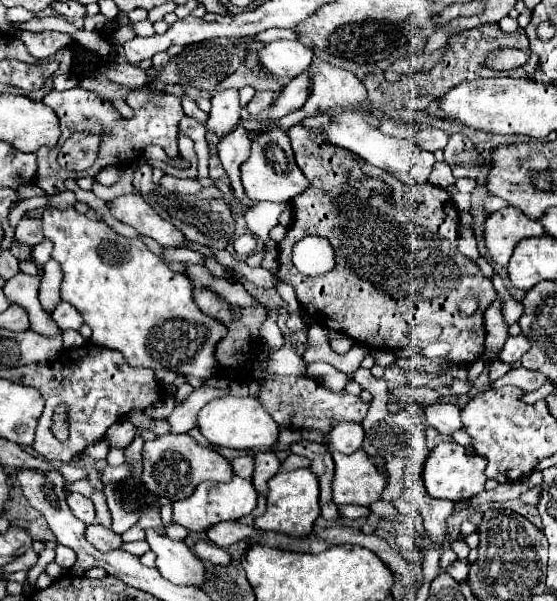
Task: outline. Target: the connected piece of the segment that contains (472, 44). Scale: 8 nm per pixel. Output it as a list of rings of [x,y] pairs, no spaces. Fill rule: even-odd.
[[[487,23],[487,25],[475,27],[475,29],[469,29],[469,31],[461,31],[453,37],[449,37],[449,51],[441,57],[441,61],[429,73],[413,73],[413,79],[415,79],[413,85],[415,85],[417,93],[409,91],[409,95],[413,99],[419,99],[419,101],[423,101],[423,97],[427,97],[429,99],[427,111],[431,111],[431,105],[435,105],[435,101],[441,99],[443,93],[457,83],[469,81],[469,79],[479,79],[479,77],[527,78],[532,76],[538,66],[539,57],[529,49],[529,41],[527,41],[527,35],[525,35],[523,29],[519,29],[515,33],[503,33],[497,23]],[[497,49],[523,49],[528,53],[529,59],[522,67],[508,71],[495,71],[495,69],[489,69],[485,63],[487,63],[487,57],[491,57]]]

